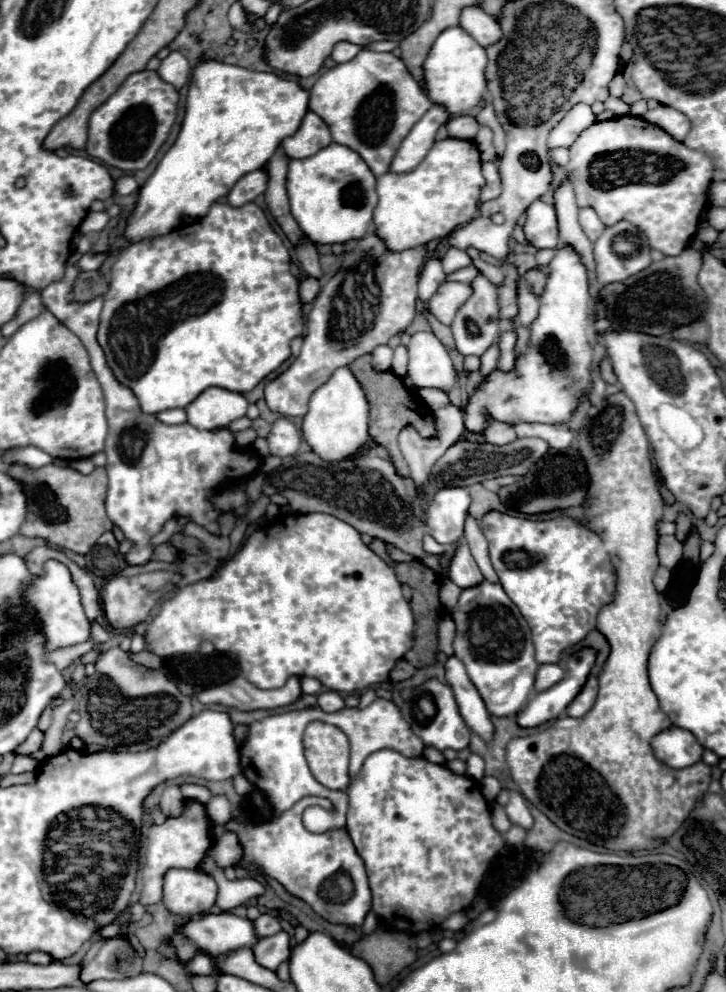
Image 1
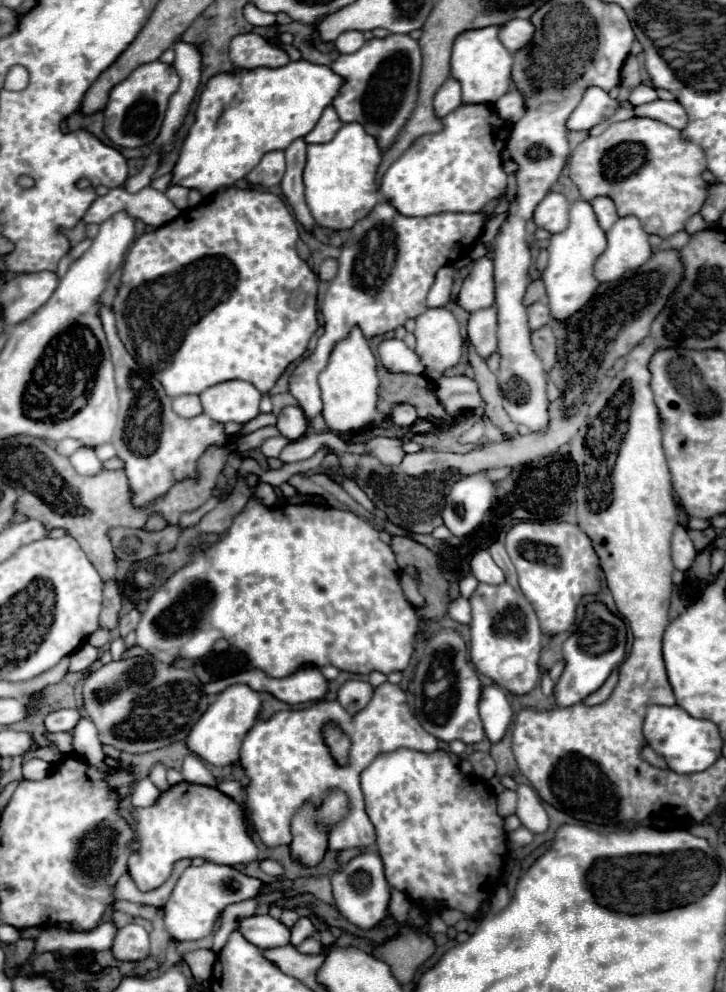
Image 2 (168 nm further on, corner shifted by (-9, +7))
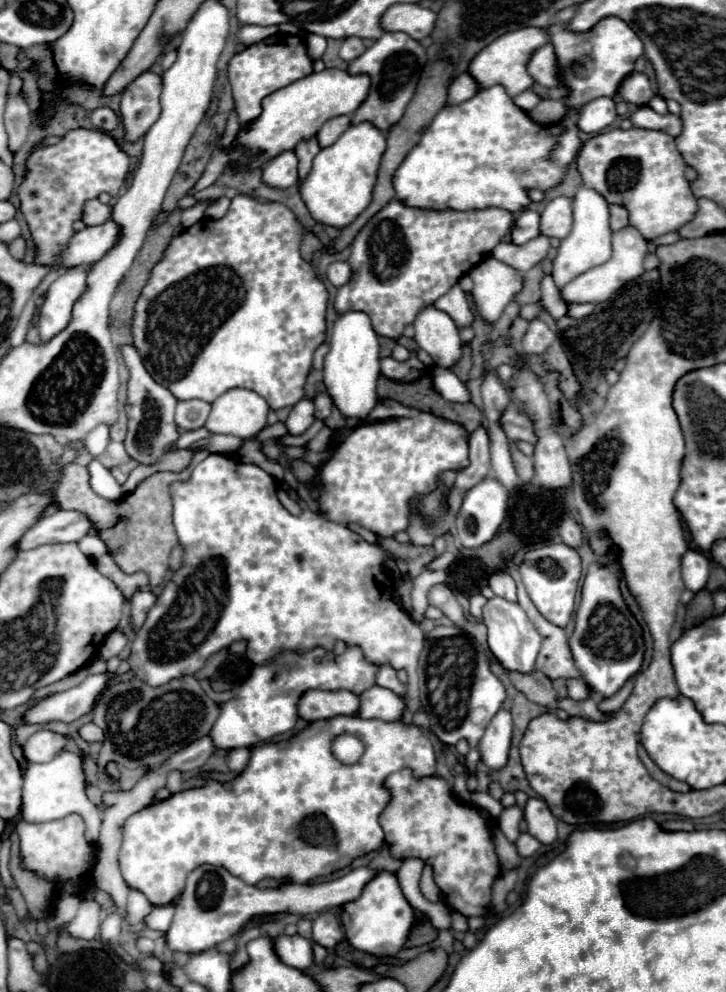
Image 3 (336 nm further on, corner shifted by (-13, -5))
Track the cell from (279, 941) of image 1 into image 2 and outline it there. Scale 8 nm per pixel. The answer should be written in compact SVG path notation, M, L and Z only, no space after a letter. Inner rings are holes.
M300 917L298 919L298 923L292 927L292 945L294 947L298 947L304 939L308 939L308 937L312 937L316 933L316 927L314 927L314 923L308 919L308 917Z

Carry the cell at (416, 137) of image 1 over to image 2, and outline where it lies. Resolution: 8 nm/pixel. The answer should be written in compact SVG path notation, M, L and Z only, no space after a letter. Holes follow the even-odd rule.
M448 77L444 81L444 85L440 87L440 91L436 93L434 99L434 107L436 107L436 115L444 117L450 111L454 111L458 105L462 103L462 91L460 91L460 83L454 77Z

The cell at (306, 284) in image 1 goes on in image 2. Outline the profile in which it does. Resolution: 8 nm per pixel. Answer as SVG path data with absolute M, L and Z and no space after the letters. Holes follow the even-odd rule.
M324 259L320 265L320 271L318 271L318 277L324 281L332 281L336 277L336 271L338 271L338 261L336 259Z

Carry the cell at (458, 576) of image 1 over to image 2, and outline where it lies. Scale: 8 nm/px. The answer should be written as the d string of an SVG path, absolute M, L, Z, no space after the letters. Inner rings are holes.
M478 551L472 561L472 575L480 581L480 583L490 583L490 585L500 585L504 583L504 571L494 563L494 559L490 557L488 551Z

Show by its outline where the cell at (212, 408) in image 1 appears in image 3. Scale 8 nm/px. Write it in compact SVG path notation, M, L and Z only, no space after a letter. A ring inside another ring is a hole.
M230 389L212 403L206 429L250 439L266 427L268 409L268 403L256 391Z

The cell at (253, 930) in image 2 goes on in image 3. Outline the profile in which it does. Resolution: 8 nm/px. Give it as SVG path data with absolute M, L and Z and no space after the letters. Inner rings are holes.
M278 935L272 939L274 951L282 963L304 971L306 967L314 965L312 961L312 943L300 935Z

